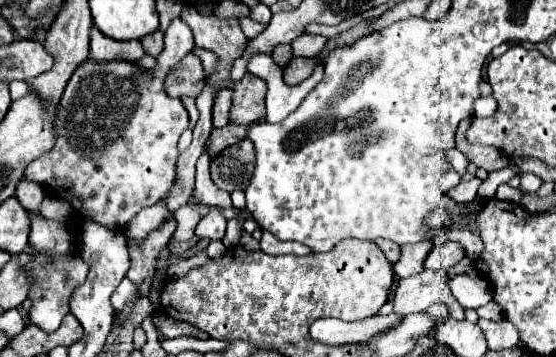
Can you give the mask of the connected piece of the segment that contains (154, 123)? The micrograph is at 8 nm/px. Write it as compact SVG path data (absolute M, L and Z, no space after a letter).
M175 17L165 31L165 49L157 57L157 67L151 73L141 73L127 61L87 61L85 65L79 65L73 71L61 97L61 115L57 119L55 145L49 153L43 153L29 165L25 179L43 185L47 191L51 189L55 197L69 201L77 215L81 213L81 217L93 219L95 223L109 229L123 229L127 221L143 207L155 205L159 199L163 199L163 195L169 193L175 181L179 137L189 127L187 109L179 99L171 99L163 91L163 79L167 71L177 65L193 47L195 41L191 27L181 17Z

